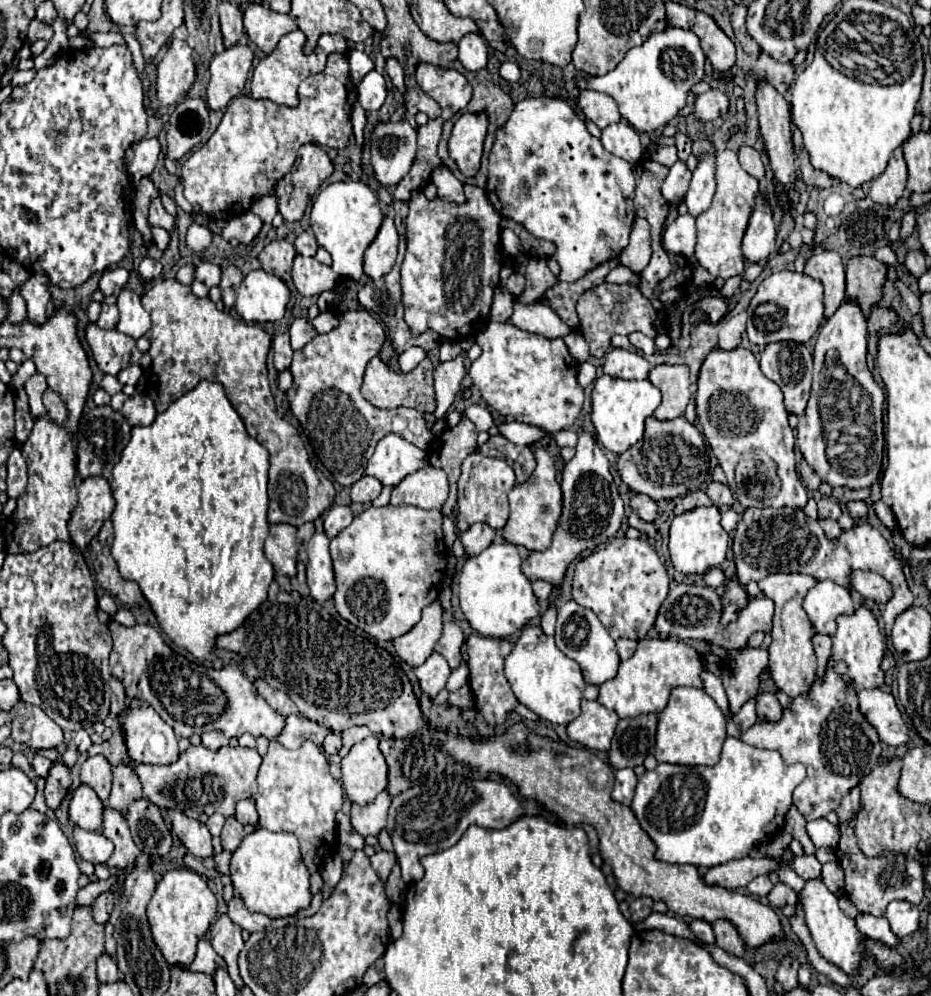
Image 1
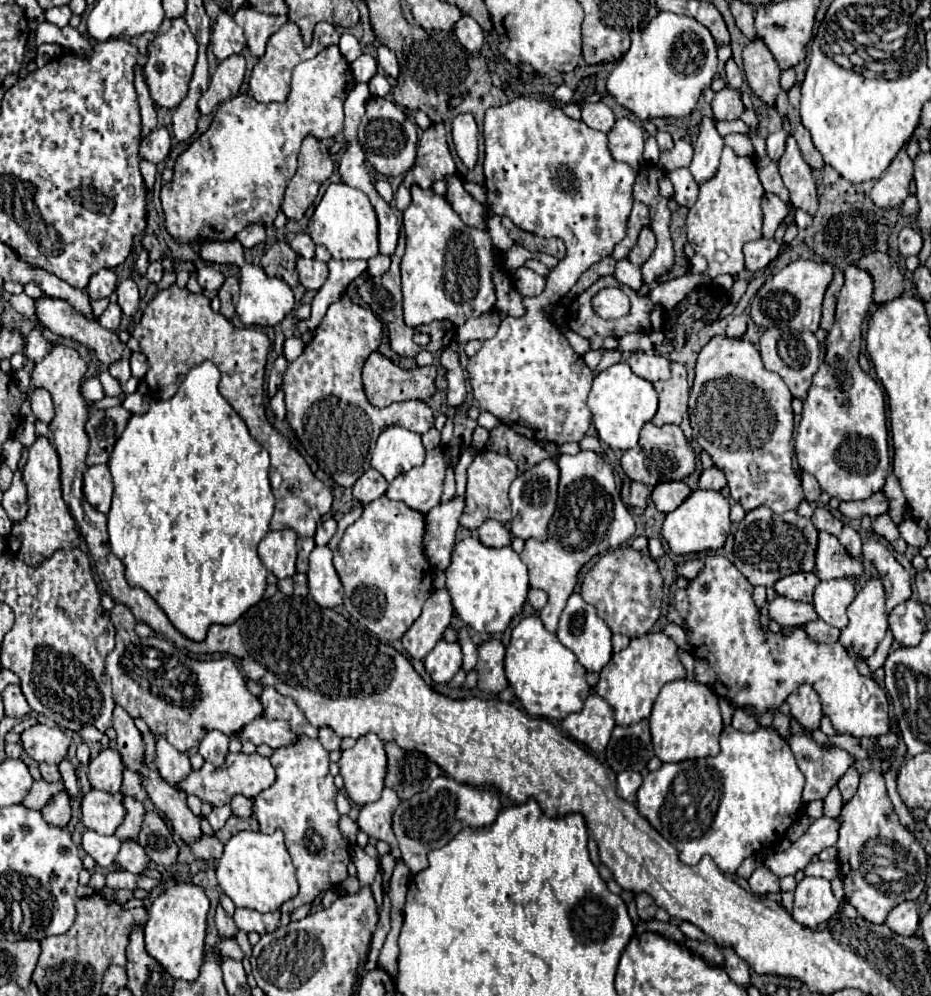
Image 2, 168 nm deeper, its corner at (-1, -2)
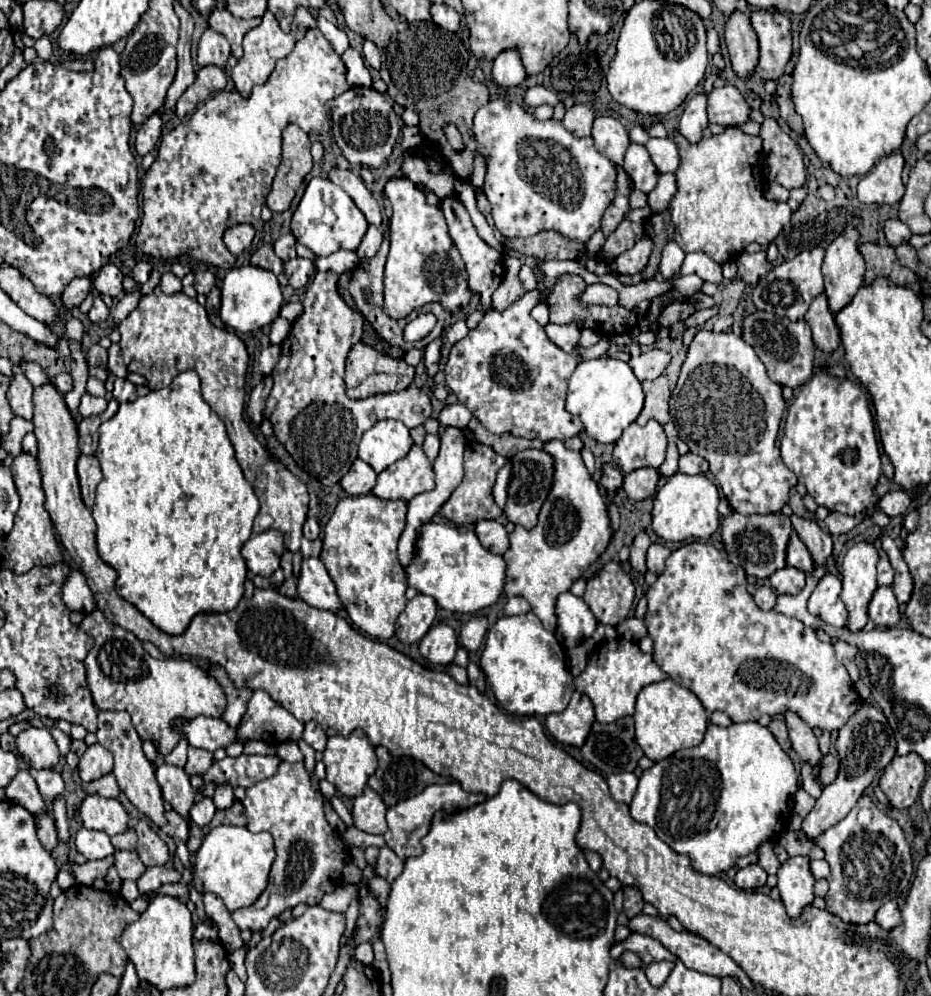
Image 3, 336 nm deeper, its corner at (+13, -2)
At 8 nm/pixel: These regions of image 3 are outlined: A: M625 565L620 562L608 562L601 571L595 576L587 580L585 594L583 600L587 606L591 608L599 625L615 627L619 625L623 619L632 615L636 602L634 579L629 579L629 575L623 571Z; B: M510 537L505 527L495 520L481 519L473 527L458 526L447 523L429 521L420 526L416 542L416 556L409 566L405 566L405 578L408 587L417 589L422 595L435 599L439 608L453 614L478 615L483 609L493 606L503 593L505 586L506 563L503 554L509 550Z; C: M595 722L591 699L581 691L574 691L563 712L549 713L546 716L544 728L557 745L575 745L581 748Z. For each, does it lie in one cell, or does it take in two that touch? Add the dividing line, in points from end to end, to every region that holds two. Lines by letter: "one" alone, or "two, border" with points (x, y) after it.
A: one
B: two, border (473, 527), (478, 540), (488, 550), (502, 556)
C: one

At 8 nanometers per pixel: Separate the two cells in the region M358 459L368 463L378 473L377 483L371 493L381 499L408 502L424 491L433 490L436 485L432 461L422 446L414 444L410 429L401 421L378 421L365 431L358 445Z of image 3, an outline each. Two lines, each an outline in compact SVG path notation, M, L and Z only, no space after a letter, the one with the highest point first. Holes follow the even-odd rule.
M378 421L363 433L358 445L358 459L381 473L398 459L403 459L413 444L410 429L401 421Z
M413 444L409 453L378 473L372 494L386 500L411 501L413 497L435 487L433 463L422 446Z

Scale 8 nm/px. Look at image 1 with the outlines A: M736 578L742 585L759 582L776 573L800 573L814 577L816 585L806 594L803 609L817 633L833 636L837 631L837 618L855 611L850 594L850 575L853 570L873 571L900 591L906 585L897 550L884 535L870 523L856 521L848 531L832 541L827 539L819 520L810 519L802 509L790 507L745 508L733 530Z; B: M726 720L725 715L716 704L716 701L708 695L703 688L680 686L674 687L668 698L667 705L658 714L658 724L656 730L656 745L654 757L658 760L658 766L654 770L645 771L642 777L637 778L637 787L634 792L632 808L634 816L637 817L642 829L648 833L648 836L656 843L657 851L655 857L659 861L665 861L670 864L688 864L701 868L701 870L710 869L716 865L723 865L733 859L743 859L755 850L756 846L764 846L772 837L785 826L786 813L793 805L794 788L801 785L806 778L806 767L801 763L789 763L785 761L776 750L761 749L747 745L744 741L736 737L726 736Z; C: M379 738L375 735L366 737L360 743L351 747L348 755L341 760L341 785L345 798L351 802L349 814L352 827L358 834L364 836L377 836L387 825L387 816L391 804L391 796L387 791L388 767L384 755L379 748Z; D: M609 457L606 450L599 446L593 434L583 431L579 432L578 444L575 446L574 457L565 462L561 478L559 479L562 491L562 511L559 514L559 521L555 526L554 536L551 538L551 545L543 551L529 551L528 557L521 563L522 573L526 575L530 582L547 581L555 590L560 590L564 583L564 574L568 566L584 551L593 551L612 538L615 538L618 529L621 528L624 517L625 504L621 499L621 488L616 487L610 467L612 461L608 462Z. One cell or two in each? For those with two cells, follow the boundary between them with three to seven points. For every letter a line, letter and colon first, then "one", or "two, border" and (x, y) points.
A: two, border (816, 582), (818, 580), (830, 579), (849, 589)
B: two, border (726, 736), (722, 742), (720, 755), (713, 765), (658, 763)
C: two, border (386, 790), (382, 790), (365, 804), (355, 802), (351, 804)
D: one

